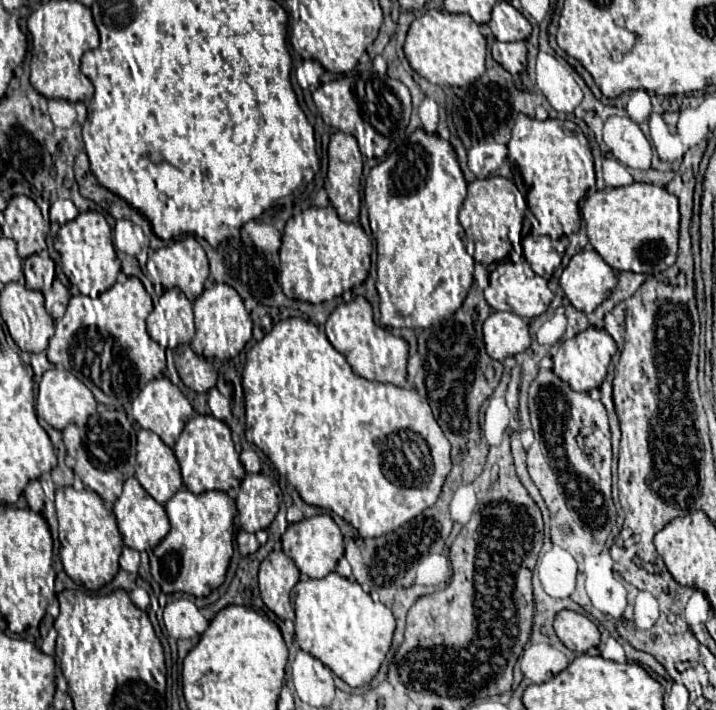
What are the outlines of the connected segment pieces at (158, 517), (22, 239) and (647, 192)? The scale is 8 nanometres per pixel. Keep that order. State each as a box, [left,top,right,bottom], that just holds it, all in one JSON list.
[[114,477,170,551],[4,195,50,259],[582,183,678,275]]

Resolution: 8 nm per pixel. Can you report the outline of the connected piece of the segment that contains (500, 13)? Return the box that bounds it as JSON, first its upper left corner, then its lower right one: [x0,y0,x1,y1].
[488,1,532,41]

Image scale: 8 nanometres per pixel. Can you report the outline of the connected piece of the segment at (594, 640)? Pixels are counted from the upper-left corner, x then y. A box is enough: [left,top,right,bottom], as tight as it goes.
[554,611,600,653]

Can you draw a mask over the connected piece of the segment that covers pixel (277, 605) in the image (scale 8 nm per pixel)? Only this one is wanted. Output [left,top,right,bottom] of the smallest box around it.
[260,551,296,619]

